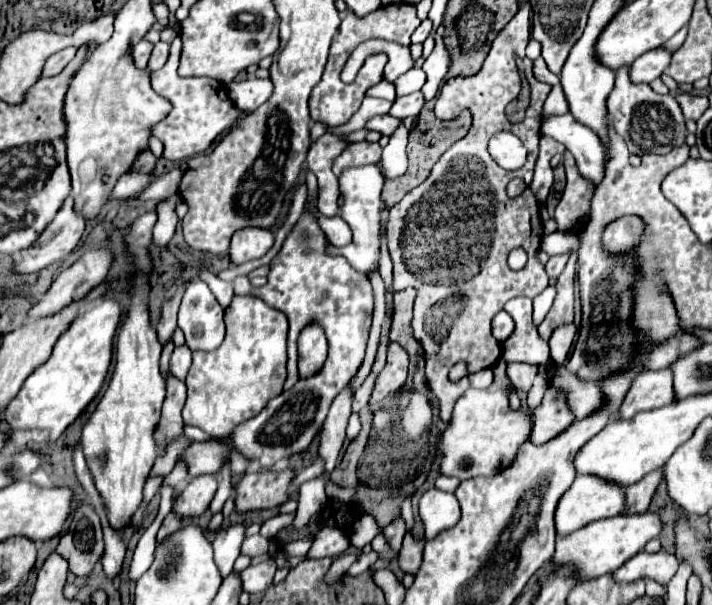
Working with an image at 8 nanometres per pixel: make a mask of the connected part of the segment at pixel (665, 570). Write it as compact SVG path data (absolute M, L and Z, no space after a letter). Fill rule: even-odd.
M640 552L626 560L620 568L612 572L616 582L634 582L638 578L650 578L662 586L666 586L678 570L678 558L668 552Z

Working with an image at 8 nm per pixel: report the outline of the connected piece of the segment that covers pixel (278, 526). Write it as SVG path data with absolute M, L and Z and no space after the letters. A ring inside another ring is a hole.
M279 514L266 520L260 529L260 534L267 538L275 538L278 532L292 524L294 519L289 519L289 514Z

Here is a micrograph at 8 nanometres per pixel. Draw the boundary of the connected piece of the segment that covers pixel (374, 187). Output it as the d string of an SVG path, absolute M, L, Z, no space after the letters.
M362 166L362 168L346 168L340 176L340 192L344 196L344 206L340 210L340 216L344 222L352 228L352 243L337 248L329 246L330 255L342 255L352 268L368 274L374 266L378 266L378 256L380 256L380 192L382 192L384 178L380 176L380 170L376 166Z

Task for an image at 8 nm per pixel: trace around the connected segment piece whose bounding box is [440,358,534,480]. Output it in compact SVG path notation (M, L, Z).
M500 358L498 364L494 366L494 382L492 382L492 386L486 388L486 390L468 390L468 392L466 392L466 394L456 402L456 406L454 406L454 414L452 414L452 420L450 420L450 424L448 424L446 432L444 432L444 436L440 438L440 452L442 452L442 458L444 458L444 460L442 460L442 474L444 474L444 476L456 476L456 478L460 478L460 480L468 480L468 478L474 478L474 476L494 476L494 472L500 472L502 468L506 468L506 466L502 466L502 462L510 464L510 460L514 460L518 448L520 448L524 442L530 442L530 428L534 426L532 412L522 410L522 408L520 408L520 410L512 410L510 404L508 404L508 392L506 392L506 386L508 386L506 362Z

